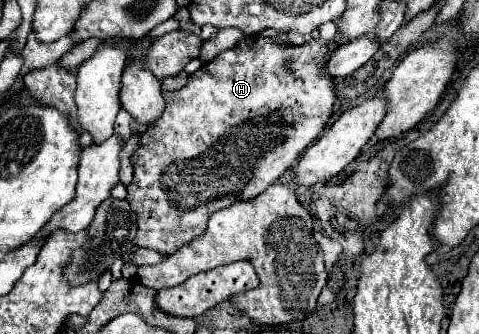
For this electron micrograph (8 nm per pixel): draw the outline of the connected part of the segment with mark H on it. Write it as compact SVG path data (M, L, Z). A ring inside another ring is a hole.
M253 36L253 38L243 38L239 40L239 44L235 44L235 48L221 52L215 60L203 64L203 68L199 68L193 76L189 76L187 86L183 86L177 92L165 92L165 112L159 120L155 120L155 124L151 128L147 128L143 132L143 136L139 138L139 148L133 152L133 180L129 184L129 192L127 192L127 202L131 204L131 210L137 212L137 234L135 234L135 246L141 248L151 248L159 254L173 254L175 250L179 250L181 246L189 244L191 240L195 240L197 236L201 236L205 232L207 220L213 212L233 206L235 202L243 202L243 200L253 200L259 192L263 192L269 184L273 184L287 168L291 168L291 164L303 154L303 150L315 142L319 138L319 134L323 132L327 120L331 118L333 112L333 104L335 104L335 82L323 74L323 64L327 60L327 56L333 52L335 44L323 44L321 40L311 40L303 46L279 46L275 44L271 38L263 38L263 36ZM285 58L293 58L293 72L287 72L283 68L283 60Z

